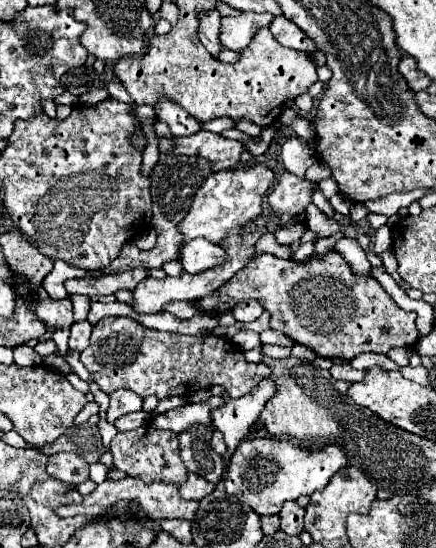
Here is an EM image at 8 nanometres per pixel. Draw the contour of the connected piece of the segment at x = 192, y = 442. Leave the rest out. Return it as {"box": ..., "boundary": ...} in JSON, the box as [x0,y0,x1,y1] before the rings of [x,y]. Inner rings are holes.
{"box":[179,425,225,485],"boundary":[[[203,425],[189,429],[187,433],[179,435],[179,449],[181,449],[181,459],[189,473],[197,473],[209,483],[219,485],[225,469],[223,465],[225,461],[221,455],[217,455],[211,449],[211,443],[209,443],[211,435],[213,435],[213,429],[203,429]]]}

